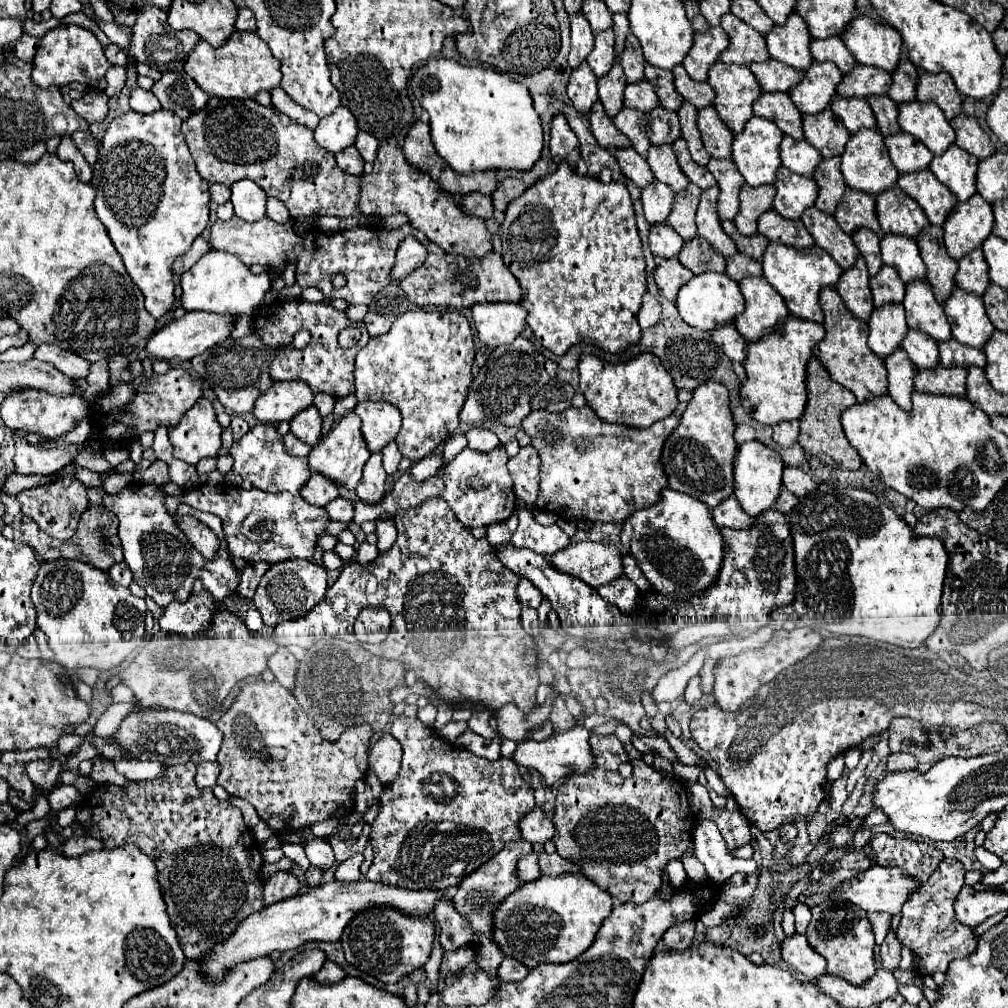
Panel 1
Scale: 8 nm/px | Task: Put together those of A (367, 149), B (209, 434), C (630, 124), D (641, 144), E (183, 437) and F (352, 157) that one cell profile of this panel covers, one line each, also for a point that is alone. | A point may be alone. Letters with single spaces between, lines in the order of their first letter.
A
B E
C D
F

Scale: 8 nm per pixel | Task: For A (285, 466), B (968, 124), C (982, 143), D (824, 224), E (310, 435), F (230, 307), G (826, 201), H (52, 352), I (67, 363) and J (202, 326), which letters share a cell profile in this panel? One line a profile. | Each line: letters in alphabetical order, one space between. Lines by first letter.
A
B C
D
E
F
G
H I
J

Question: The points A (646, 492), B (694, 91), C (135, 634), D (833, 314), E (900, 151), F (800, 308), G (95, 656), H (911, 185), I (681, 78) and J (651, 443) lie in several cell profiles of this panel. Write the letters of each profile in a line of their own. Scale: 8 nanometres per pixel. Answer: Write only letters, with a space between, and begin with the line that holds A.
A J
B I
C G
D
E
F
H

